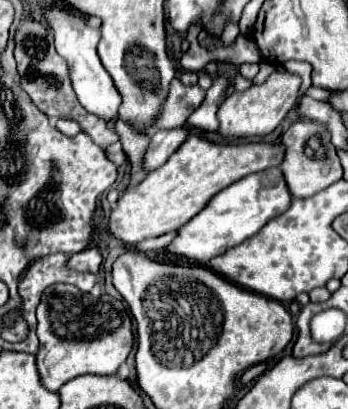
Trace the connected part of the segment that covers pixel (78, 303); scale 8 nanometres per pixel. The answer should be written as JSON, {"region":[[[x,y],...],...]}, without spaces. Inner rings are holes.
{"region":[[[51,285],[37,307],[37,337],[41,341],[37,353],[37,369],[43,385],[57,391],[79,375],[113,375],[127,361],[133,349],[133,327],[125,303],[109,295],[93,297],[75,285]]]}

